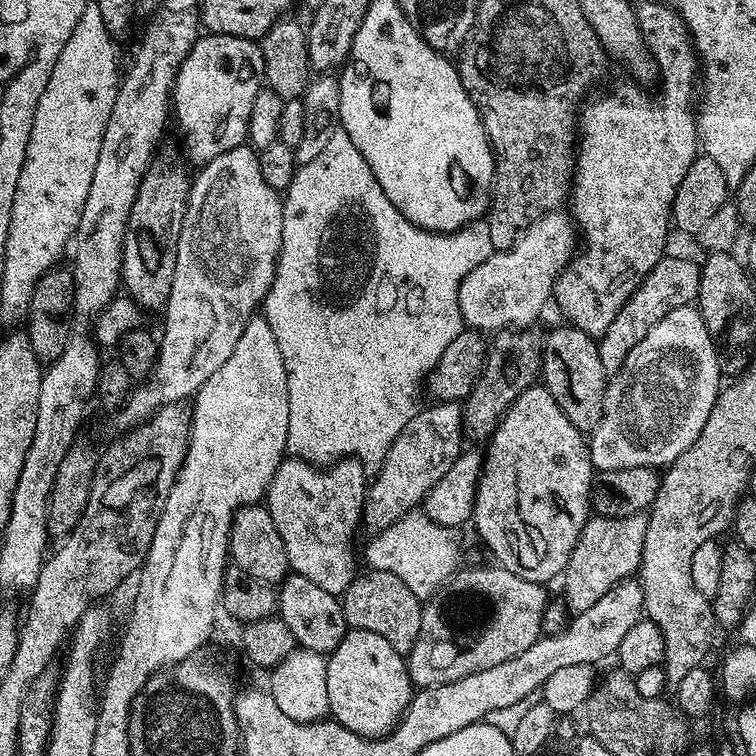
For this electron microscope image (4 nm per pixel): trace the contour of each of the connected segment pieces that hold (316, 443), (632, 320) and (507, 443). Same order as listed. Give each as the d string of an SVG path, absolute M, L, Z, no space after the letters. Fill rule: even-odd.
M342 130L330 134L330 142L326 142L326 146L322 150L322 154L317 154L311 162L299 165L294 174L294 178L290 182L290 186L283 193L284 201L284 217L282 218L282 246L280 247L280 256L276 259L276 277L270 286L270 290L266 294L262 305L262 315L266 318L266 322L270 326L270 330L274 330L274 339L278 341L278 350L282 350L282 362L286 366L286 386L290 394L290 426L288 427L288 452L295 459L305 460L308 464L317 466L327 466L335 464L336 461L345 458L355 458L364 465L365 469L379 469L380 463L386 458L386 454L390 450L390 446L394 442L394 438L398 438L398 434L402 434L402 430L406 426L406 422L410 422L410 418L414 418L418 409L421 407L420 390L425 387L426 378L431 374L432 368L438 362L442 354L445 353L446 346L453 342L454 338L466 328L462 314L460 313L460 303L458 302L458 290L462 286L462 282L466 278L466 274L470 274L470 270L474 270L474 266L478 266L482 262L486 262L486 258L490 258L496 251L494 242L490 242L490 226L483 219L473 220L471 224L465 228L459 228L456 232L427 232L424 228L420 228L414 222L410 222L399 212L394 206L394 202L390 202L390 198L386 198L386 190L382 190L382 186L378 186L378 178L374 178L374 170L370 170L370 166L366 162L366 158L362 158L362 154L358 154L358 146L354 146L354 142L350 142L350 134L346 134Z
M661 256L654 270L650 270L650 274L646 274L646 278L638 286L638 290L634 290L626 306L618 310L618 318L610 322L610 330L606 330L606 334L599 337L602 370L610 374L618 371L622 362L626 362L626 354L630 354L630 350L634 350L634 346L638 346L638 342L642 342L642 338L646 338L646 334L650 334L650 330L658 326L658 322L662 322L666 314L670 314L670 310L678 310L682 306L692 304L699 295L700 264L687 260L684 256Z
M537 382L532 387L522 390L522 394L518 394L518 398L508 407L507 414L501 418L500 424L492 432L486 447L488 447L488 452L483 453L484 468L480 471L480 481L476 487L476 500L474 501L471 523L476 524L476 532L480 535L481 542L492 551L492 556L496 559L493 561L499 567L510 570L510 574L518 574L518 578L526 578L530 582L547 585L548 580L554 579L555 576L557 579L563 573L565 566L568 565L570 554L586 526L590 513L593 511L594 469L588 453L588 441L585 433L576 428L574 422L570 422L570 418L566 418L566 414L562 414L562 406L558 406L558 402L554 402L554 394L550 394L550 390L544 387L543 383Z

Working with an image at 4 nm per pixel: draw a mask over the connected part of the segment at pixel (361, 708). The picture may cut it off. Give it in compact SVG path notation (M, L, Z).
M353 628L344 633L342 642L327 653L326 659L326 694L330 694L331 719L359 736L388 735L404 717L414 695L414 685L401 652L394 650L386 638L370 634L370 630Z

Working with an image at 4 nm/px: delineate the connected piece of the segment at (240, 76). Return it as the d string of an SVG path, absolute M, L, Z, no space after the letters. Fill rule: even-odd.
M201 35L182 62L170 97L170 112L174 124L176 120L184 135L184 152L190 163L203 166L218 158L218 154L226 154L226 150L241 147L248 140L251 107L263 84L264 55L257 41L248 40L245 36Z

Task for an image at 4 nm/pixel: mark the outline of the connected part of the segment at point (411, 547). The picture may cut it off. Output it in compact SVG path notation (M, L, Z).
M413 510L386 530L375 533L362 556L368 559L369 569L402 578L402 582L406 582L406 586L410 586L410 590L414 590L423 602L452 579L461 563L460 540L456 535L457 529L442 526L425 516L423 511Z

